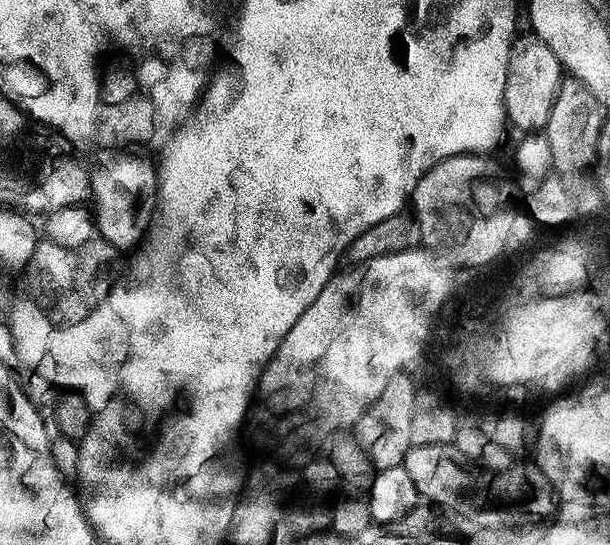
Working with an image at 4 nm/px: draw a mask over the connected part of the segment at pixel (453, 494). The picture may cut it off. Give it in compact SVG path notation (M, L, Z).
M412 445L402 461L405 475L413 479L413 487L417 487L419 496L424 502L432 506L440 505L443 509L452 509L457 516L464 517L471 527L481 529L523 527L532 519L546 518L543 516L550 509L552 512L552 490L543 473L534 464L515 463L510 469L490 474L454 456L439 457L439 453L441 449L437 445Z

